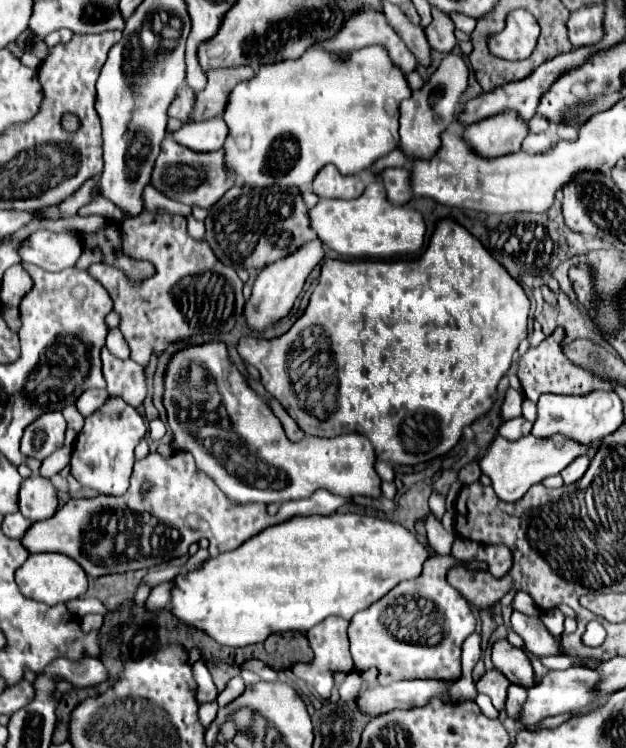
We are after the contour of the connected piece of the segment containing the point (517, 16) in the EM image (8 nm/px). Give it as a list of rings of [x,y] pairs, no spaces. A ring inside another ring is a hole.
[[[513,10],[507,14],[505,30],[495,34],[495,38],[489,40],[489,48],[499,58],[507,60],[521,60],[527,58],[539,38],[539,24],[535,16],[529,10]]]

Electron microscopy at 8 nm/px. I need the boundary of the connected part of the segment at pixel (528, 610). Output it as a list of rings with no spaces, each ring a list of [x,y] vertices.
[[[517,592],[515,594],[515,600],[513,600],[513,608],[523,612],[523,614],[529,614],[529,616],[537,616],[541,610],[537,610],[537,606],[533,606],[533,600],[529,594],[525,592]]]

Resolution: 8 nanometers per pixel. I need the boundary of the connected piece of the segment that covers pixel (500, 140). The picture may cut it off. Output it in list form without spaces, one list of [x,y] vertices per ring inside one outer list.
[[[505,110],[465,128],[463,138],[469,140],[479,156],[497,158],[521,150],[523,140],[529,136],[529,124],[517,112]]]

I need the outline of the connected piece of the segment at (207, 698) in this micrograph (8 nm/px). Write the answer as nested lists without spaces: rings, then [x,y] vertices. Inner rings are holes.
[[[203,660],[195,662],[193,666],[193,672],[195,672],[195,680],[197,680],[197,700],[199,704],[205,704],[205,702],[211,702],[217,698],[217,688],[211,680],[211,674],[207,670],[207,664]]]

